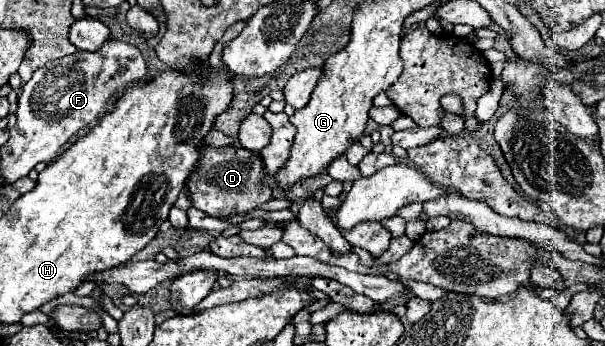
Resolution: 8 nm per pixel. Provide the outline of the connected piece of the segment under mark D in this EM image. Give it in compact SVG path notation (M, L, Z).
M203 144L201 158L193 168L185 188L193 198L193 206L213 218L225 218L229 214L247 214L257 206L273 200L271 188L265 184L265 172L259 154L235 146L207 148Z

